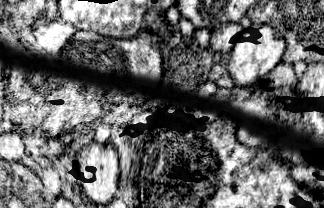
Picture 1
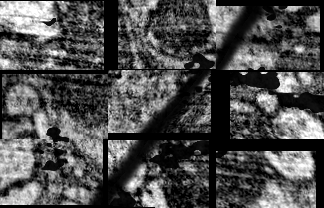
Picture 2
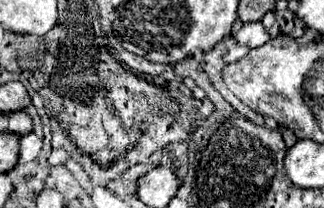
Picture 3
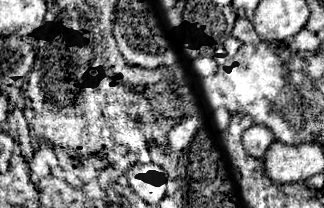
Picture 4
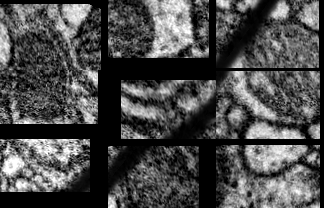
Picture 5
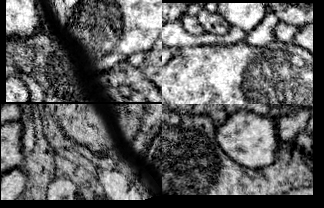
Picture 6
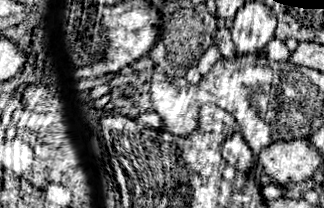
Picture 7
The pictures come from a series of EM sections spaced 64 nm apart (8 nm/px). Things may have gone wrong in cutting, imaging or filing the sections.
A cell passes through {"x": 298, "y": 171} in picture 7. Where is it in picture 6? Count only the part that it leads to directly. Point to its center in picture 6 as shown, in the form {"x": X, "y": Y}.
{"x": 252, "y": 141}

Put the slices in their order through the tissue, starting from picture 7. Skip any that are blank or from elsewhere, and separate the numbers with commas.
7, 1, 4, 5, 3, 6, 2

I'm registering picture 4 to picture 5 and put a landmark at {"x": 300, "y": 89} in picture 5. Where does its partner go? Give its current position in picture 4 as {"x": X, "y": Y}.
{"x": 322, "y": 108}

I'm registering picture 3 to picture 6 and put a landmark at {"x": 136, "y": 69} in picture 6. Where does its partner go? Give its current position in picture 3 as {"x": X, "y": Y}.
{"x": 203, "y": 65}

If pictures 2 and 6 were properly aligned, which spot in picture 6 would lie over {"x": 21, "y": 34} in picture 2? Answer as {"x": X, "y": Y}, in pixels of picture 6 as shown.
{"x": 10, "y": 33}

